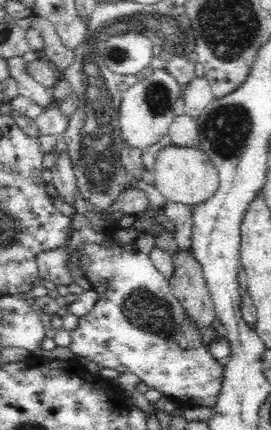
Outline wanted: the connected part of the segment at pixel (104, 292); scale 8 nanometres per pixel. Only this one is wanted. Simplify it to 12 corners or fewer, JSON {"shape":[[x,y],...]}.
{"shape":[[70,215],[39,278],[99,299],[69,348],[177,402],[216,407],[224,362],[150,260],[170,221]]}

